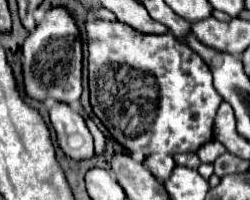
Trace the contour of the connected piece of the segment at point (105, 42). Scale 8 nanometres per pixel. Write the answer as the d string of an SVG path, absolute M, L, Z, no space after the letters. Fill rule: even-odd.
M94 19L86 23L86 31L90 39L90 103L96 117L126 151L144 157L150 155L150 151L176 155L198 151L198 147L212 139L212 123L222 103L222 97L214 89L212 73L198 53L180 43L172 33L146 35L120 21L112 23Z

